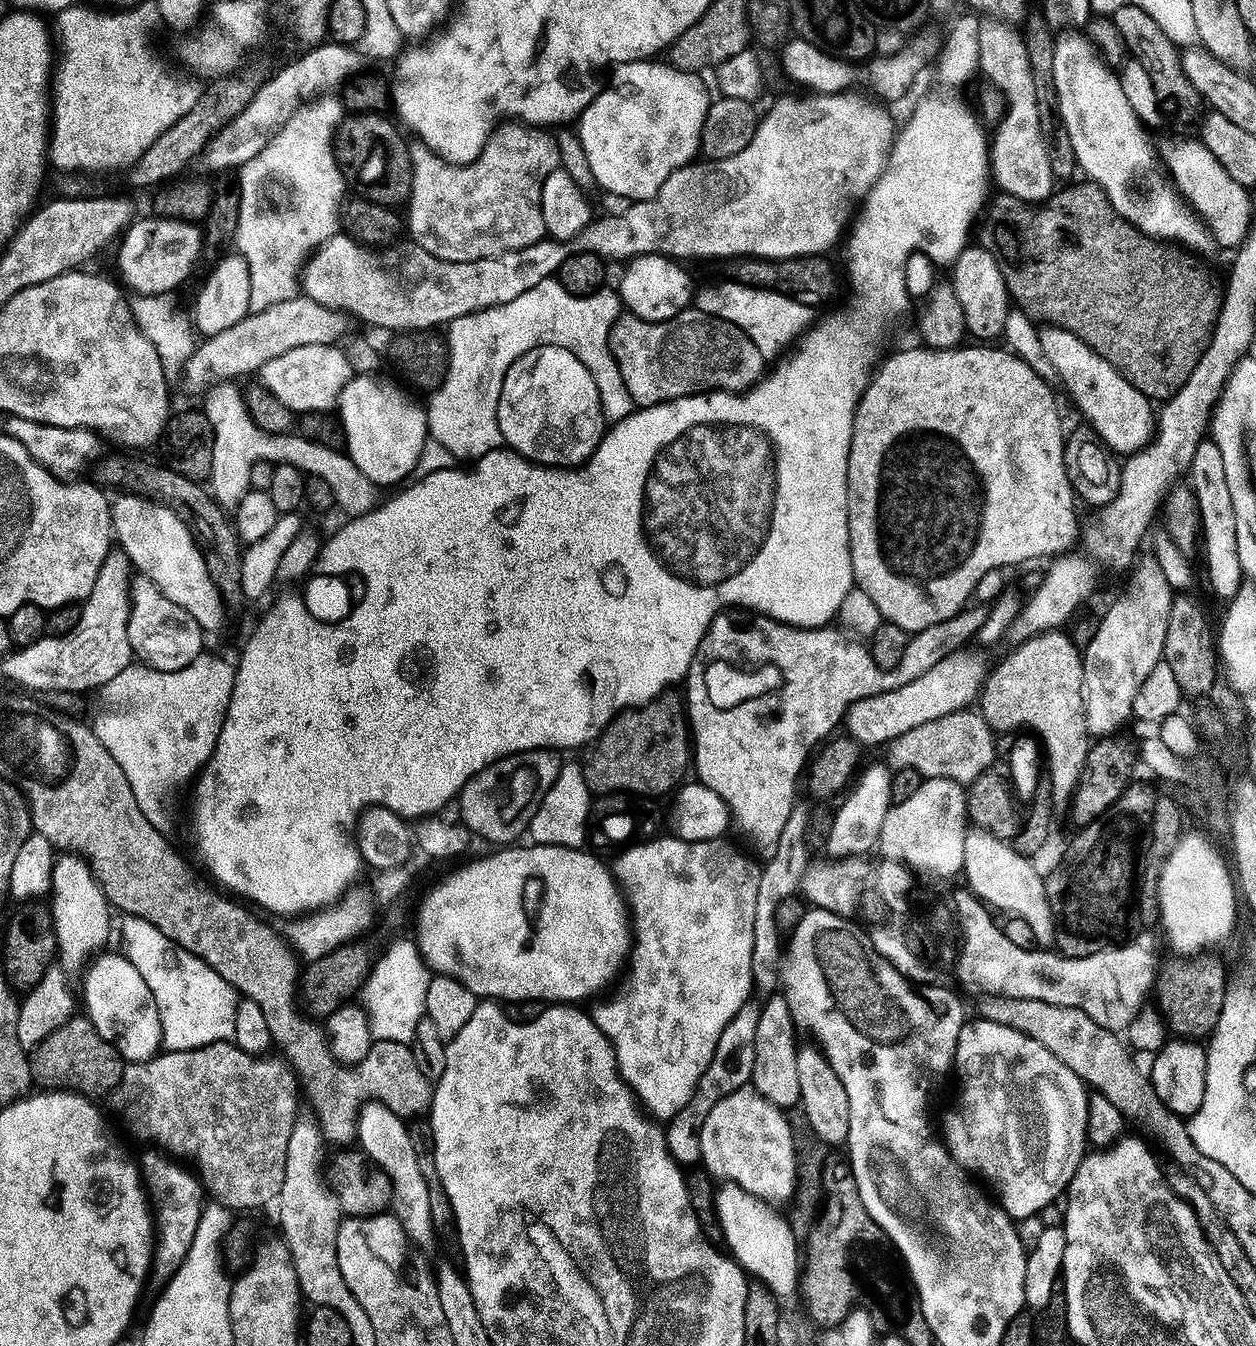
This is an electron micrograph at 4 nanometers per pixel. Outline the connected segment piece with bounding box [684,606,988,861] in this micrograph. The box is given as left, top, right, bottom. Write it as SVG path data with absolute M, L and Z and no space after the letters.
M966 606L954 618L946 618L946 622L938 622L938 626L930 626L926 630L908 636L908 644L902 654L901 661L893 669L880 669L872 660L872 654L859 639L845 634L839 627L825 626L822 628L795 628L793 624L784 624L780 620L775 620L769 616L762 616L758 612L751 610L725 610L713 618L712 625L708 628L707 634L702 638L698 650L694 654L692 664L688 667L688 675L684 682L686 694L684 701L686 716L690 721L690 732L694 737L694 772L699 783L704 784L710 790L714 790L720 798L727 804L733 825L737 826L741 834L753 844L751 851L761 860L769 860L778 850L778 841L782 836L782 830L786 826L786 821L796 807L796 779L801 779L806 765L810 760L808 748L815 749L821 742L827 741L829 737L837 731L836 723L845 719L849 706L867 696L877 696L883 692L894 690L898 686L906 686L906 682L914 682L914 678L922 678L926 670L934 670L942 658L950 654L961 651L965 646L971 645L976 640L976 632L987 622L988 608L972 608Z

